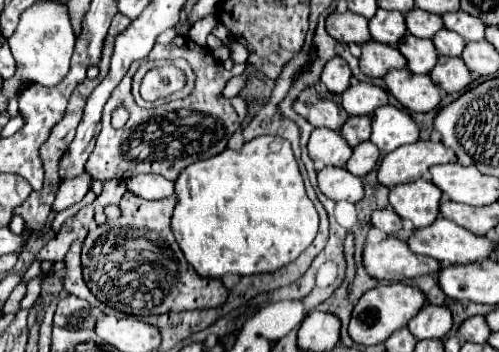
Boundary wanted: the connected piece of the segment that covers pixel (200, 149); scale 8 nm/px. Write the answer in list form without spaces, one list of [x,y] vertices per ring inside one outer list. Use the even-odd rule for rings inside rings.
[[[177,35],[169,45],[157,43],[147,59],[173,59],[173,57],[183,57],[195,71],[197,79],[193,93],[187,95],[185,99],[169,101],[167,105],[143,109],[135,103],[131,95],[131,81],[141,61],[133,63],[103,107],[103,119],[101,119],[103,127],[97,137],[97,145],[85,165],[85,171],[91,175],[93,181],[129,179],[139,173],[159,173],[165,179],[175,181],[177,175],[187,165],[221,153],[227,147],[229,137],[241,127],[247,113],[245,101],[241,97],[233,99],[221,97],[221,89],[233,77],[231,71],[223,69],[223,65],[219,65],[205,47],[199,47],[189,37],[181,35]],[[117,105],[125,105],[129,109],[129,121],[123,129],[113,129],[109,123],[111,119],[109,113]]]

